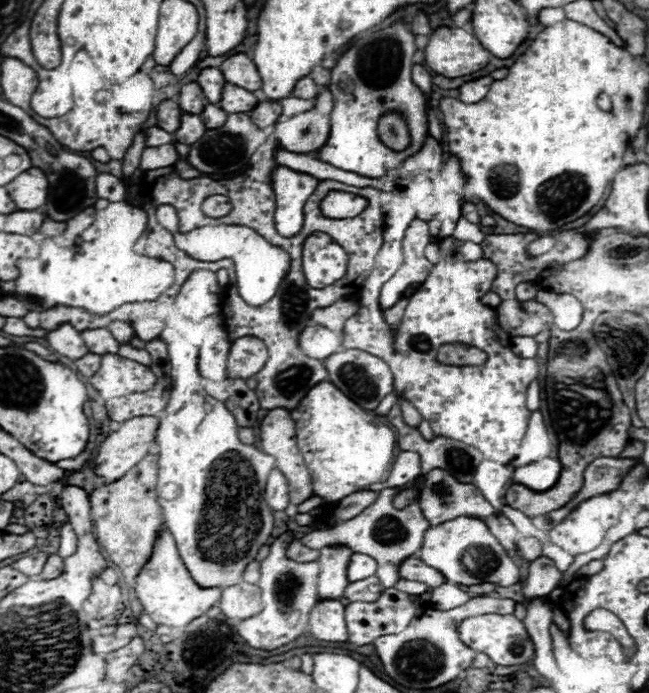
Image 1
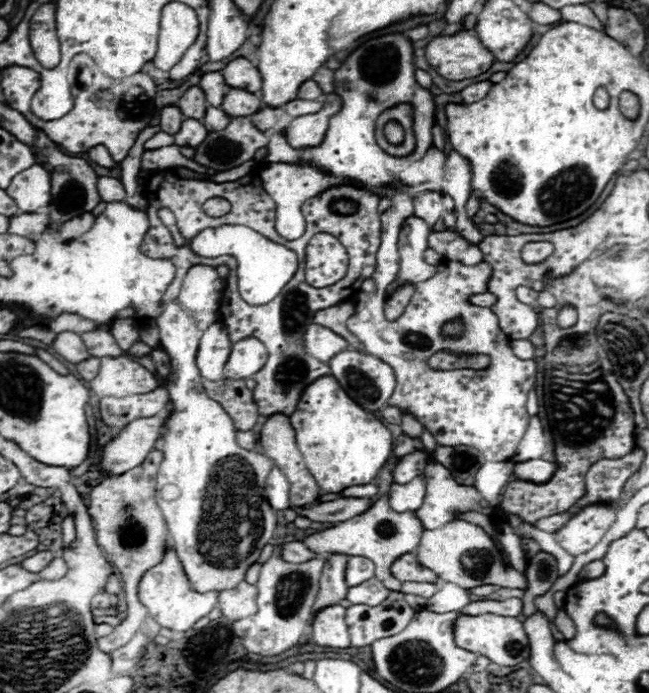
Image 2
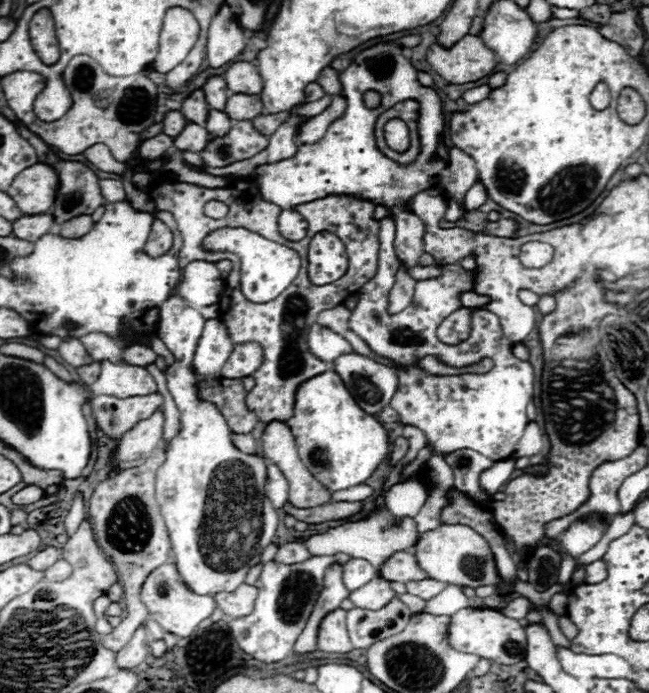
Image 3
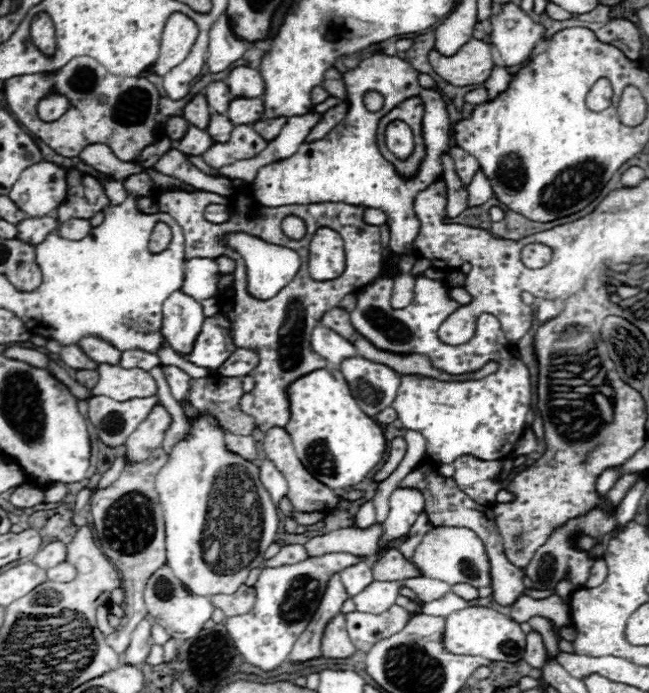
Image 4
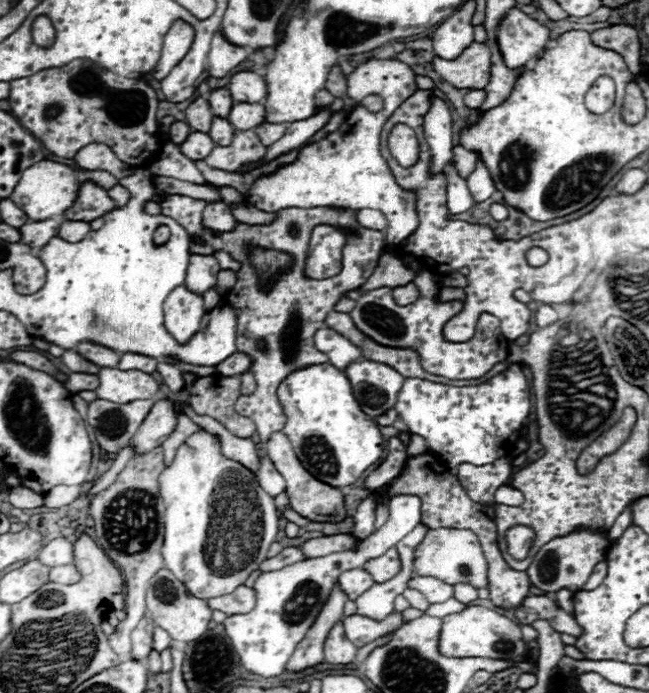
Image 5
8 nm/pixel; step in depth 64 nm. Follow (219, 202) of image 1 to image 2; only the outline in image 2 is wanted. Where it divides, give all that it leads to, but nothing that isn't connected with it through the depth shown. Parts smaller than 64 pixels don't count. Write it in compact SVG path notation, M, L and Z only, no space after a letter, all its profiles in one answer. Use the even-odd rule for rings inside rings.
M210 198L210 200L206 200L206 204L204 204L204 212L206 212L208 216L220 218L220 216L224 216L224 214L230 212L230 204L228 204L224 198Z

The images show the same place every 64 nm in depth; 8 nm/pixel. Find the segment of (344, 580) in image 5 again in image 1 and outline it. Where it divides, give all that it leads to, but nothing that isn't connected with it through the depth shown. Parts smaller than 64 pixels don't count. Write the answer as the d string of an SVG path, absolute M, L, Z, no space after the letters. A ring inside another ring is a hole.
M352 554L350 558L350 564L348 564L348 582L358 582L358 580L364 580L364 578L370 578L374 576L376 572L376 564L374 560L370 560L370 556L362 556L362 554Z

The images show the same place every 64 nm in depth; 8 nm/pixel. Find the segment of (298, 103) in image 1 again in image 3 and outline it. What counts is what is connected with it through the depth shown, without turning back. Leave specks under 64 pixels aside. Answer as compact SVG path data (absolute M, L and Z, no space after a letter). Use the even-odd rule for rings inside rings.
M324 96L324 98L318 100L318 102L306 102L306 104L302 104L302 108L294 108L294 112L290 112L290 114L316 116L316 114L320 114L324 108L330 106L330 100L332 100L332 96Z

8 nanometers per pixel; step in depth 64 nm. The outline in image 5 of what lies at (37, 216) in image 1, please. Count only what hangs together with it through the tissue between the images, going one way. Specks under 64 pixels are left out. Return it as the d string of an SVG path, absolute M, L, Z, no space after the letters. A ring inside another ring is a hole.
M54 218L54 220L46 220L46 222L28 222L22 226L22 242L28 244L30 248L42 248L50 242L50 238L58 236L60 226L62 226L62 218Z

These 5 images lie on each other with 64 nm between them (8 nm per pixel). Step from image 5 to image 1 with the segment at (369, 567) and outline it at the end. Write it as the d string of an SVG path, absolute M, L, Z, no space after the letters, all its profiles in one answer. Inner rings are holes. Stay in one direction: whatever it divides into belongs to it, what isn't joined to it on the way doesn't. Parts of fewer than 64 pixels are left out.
M416 554L414 556L408 556L406 560L402 560L402 564L398 566L398 578L416 580L416 582L428 584L432 588L438 588L442 582L446 582L442 578L442 574L438 574L434 568L422 564L422 560Z

